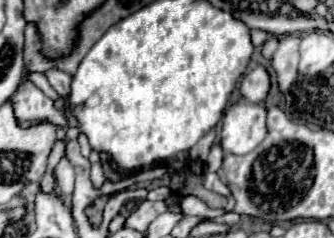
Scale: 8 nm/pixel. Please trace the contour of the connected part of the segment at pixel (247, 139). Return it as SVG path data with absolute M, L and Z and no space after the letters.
M233 103L223 115L221 147L233 155L253 151L267 137L267 109L263 103Z

